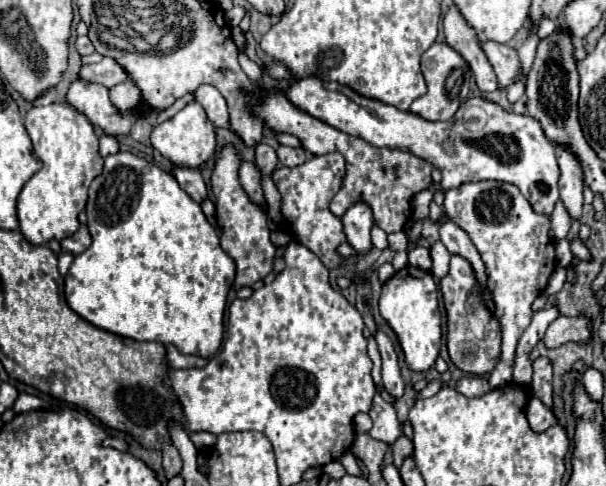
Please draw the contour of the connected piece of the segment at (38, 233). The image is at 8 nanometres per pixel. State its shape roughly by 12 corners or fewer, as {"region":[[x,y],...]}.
{"region":[[65,104],[33,106],[25,128],[41,170],[17,214],[31,244],[79,228],[101,174],[99,138]]}

